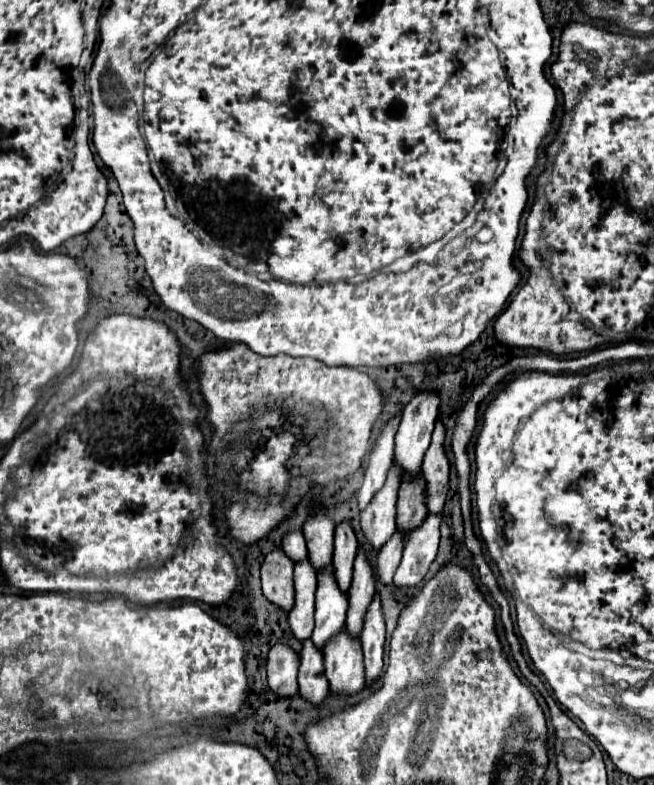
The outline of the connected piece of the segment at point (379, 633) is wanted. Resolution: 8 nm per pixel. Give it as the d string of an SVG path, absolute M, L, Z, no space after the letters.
M373 594L373 600L365 612L365 622L361 630L361 644L365 654L365 674L367 682L379 678L383 670L383 644L385 644L385 618L379 594Z

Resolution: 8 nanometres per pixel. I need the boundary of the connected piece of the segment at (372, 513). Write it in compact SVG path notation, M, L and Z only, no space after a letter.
M393 462L387 472L383 488L361 512L361 530L365 532L367 542L373 544L375 548L381 548L397 528L395 516L397 516L399 486L401 486L401 468L397 466L397 462Z

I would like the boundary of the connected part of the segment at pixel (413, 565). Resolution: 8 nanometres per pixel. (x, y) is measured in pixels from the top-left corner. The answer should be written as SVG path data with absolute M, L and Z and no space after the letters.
M427 514L425 522L409 532L403 560L395 572L395 584L399 588L417 586L425 578L431 562L437 556L441 520L443 514Z

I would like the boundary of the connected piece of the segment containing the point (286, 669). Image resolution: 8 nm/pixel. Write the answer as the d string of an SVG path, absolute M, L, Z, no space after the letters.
M277 644L269 650L267 658L267 680L275 694L293 696L299 690L297 670L301 666L299 654L285 644Z

